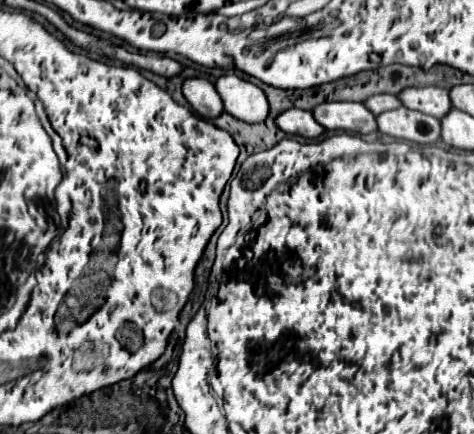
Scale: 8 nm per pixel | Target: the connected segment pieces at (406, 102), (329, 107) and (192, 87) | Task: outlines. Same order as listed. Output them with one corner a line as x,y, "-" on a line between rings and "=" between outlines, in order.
412,87
412,89
400,91
400,95
396,97
400,99
402,107
420,111
438,119
442,119
452,107
448,91
442,87
=
320,103
312,115
328,131
372,133
378,129
376,117
362,103
=
198,77
186,79
182,83
182,93
186,101
192,105
192,109
200,113
204,119
214,119
224,111
214,85
206,79
198,79

